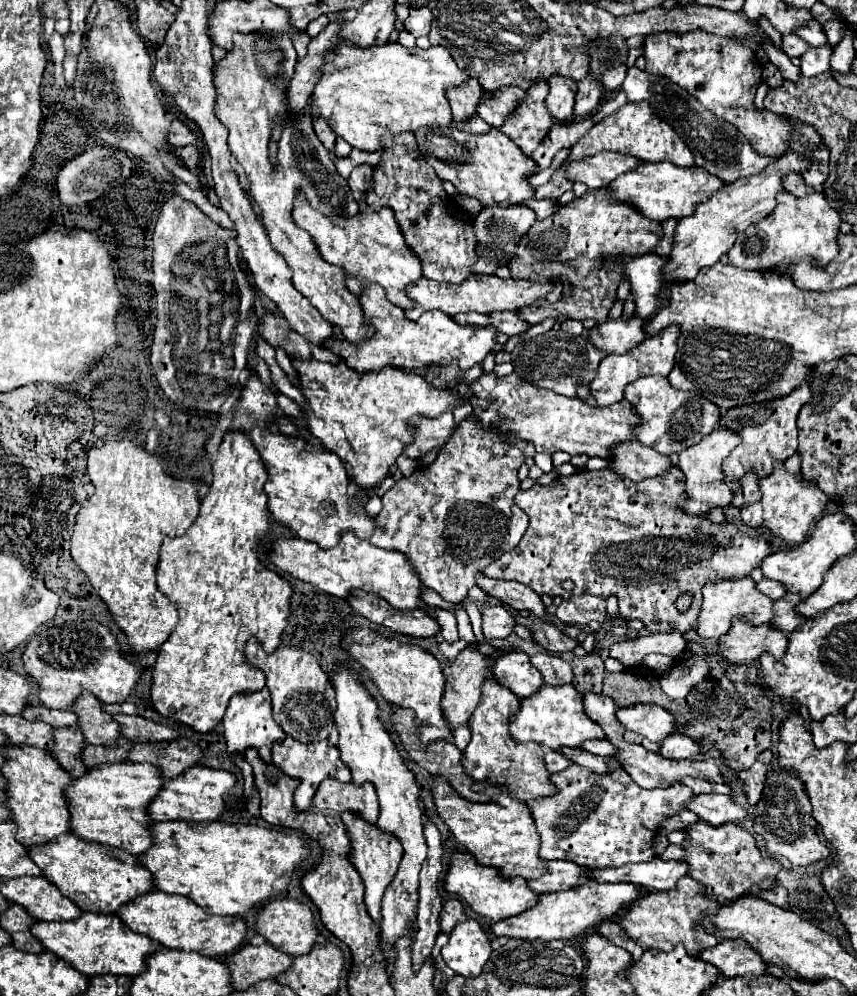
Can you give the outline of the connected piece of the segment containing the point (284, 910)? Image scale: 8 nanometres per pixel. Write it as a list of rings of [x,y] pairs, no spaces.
[[[288,897],[272,899],[260,907],[258,917],[256,917],[256,933],[262,935],[274,949],[288,953],[292,957],[296,957],[300,953],[308,953],[308,949],[312,949],[312,945],[316,943],[316,937],[318,937],[312,911],[306,905],[302,905],[300,901],[288,899]]]

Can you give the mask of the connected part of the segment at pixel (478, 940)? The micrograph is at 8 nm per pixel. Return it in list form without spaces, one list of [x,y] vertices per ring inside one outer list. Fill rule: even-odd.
[[[466,919],[464,923],[456,925],[450,935],[448,935],[448,943],[440,949],[440,955],[444,959],[444,963],[456,973],[456,975],[462,975],[462,977],[478,977],[484,963],[488,961],[492,953],[492,947],[490,947],[490,939],[488,935],[482,931],[482,927],[474,921],[474,919]]]

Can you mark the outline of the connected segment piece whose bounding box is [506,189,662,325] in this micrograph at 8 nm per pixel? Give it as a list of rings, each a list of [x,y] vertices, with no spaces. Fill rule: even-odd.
[[[588,189],[582,197],[572,203],[560,207],[560,211],[550,217],[536,221],[528,229],[516,247],[516,253],[506,263],[512,279],[528,279],[536,283],[554,283],[562,277],[570,281],[572,289],[560,301],[546,305],[544,299],[518,309],[518,317],[528,325],[536,325],[548,317],[556,319],[560,315],[568,319],[594,319],[596,323],[604,323],[616,299],[616,289],[622,280],[622,269],[619,266],[606,269],[601,259],[608,257],[640,257],[650,253],[662,235],[662,227],[656,221],[648,221],[648,217],[640,217],[636,209],[628,209],[628,205],[616,205],[608,201],[606,189]]]

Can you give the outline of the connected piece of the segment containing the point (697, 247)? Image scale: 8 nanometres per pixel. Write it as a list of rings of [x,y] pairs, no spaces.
[[[788,151],[786,155],[778,157],[772,165],[768,165],[768,169],[764,169],[764,173],[758,173],[756,177],[736,179],[734,183],[728,183],[728,185],[724,185],[724,189],[710,195],[704,203],[696,205],[694,215],[682,217],[676,225],[672,251],[662,269],[664,281],[692,281],[702,267],[710,267],[710,265],[718,263],[718,259],[722,255],[726,255],[728,249],[732,247],[732,241],[736,239],[738,231],[744,231],[748,225],[752,225],[752,223],[768,217],[768,213],[772,213],[772,209],[776,207],[774,193],[782,191],[780,183],[782,183],[784,173],[790,173],[790,171],[800,173],[808,167],[808,163],[810,163],[810,159]]]

